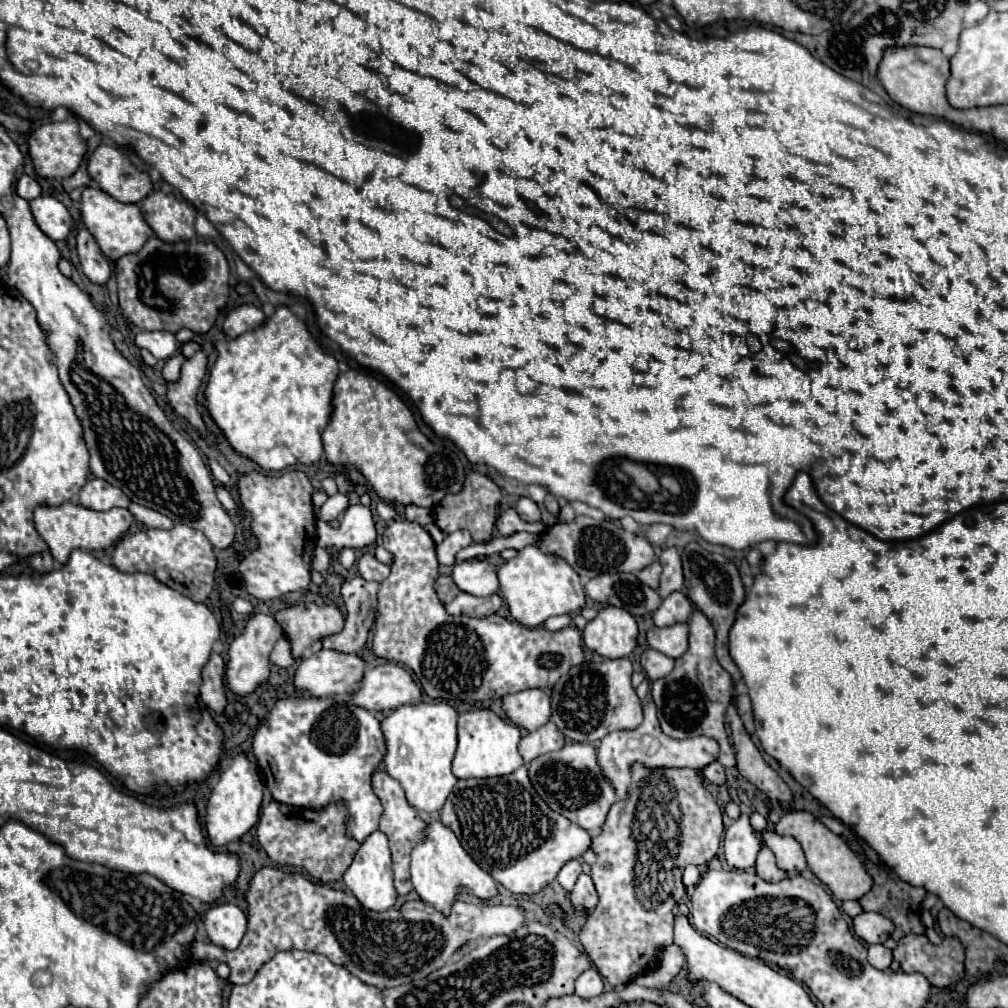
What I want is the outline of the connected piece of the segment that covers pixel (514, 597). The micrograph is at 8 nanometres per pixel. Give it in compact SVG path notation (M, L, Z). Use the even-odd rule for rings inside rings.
M536 546L522 548L512 560L498 568L500 596L506 600L510 616L526 628L542 626L550 616L580 612L586 604L586 594L580 584L578 574L560 558L550 558L542 554Z

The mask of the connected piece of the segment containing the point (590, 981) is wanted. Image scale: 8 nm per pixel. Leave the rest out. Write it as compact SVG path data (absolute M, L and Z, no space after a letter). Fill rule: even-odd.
M588 968L588 970L584 970L578 976L578 980L576 980L576 994L580 998L594 998L594 996L598 996L602 992L604 992L604 982L602 982L598 970Z

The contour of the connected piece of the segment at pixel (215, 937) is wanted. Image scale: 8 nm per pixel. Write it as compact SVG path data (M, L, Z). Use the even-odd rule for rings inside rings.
M218 904L212 906L206 914L204 928L212 940L212 944L224 950L236 950L242 936L246 934L246 914L234 904Z

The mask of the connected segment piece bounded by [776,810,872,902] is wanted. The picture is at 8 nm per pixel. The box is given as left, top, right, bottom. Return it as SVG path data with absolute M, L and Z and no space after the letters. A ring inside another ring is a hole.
M800 810L786 812L780 818L780 822L776 824L776 832L782 836L798 838L798 842L804 848L808 868L814 872L814 876L820 882L824 882L832 890L834 898L838 898L842 902L844 900L860 900L872 888L872 878L866 872L864 864L854 856L854 852L848 848L848 844L840 836L830 832L814 814L800 812Z

